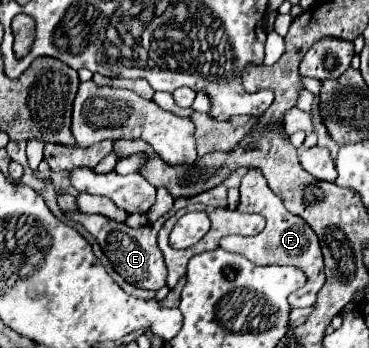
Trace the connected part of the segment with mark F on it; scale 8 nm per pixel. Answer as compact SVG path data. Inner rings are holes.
M249 169L241 183L241 201L237 207L241 213L261 213L267 219L267 227L255 235L255 237L223 237L221 245L227 251L235 251L245 255L255 265L293 265L305 271L307 283L305 287L297 289L289 295L291 307L311 307L317 301L317 293L325 283L325 271L323 271L323 255L319 247L319 239L313 233L313 229L297 215L289 213L283 207L283 201L269 189L265 177L257 169Z

